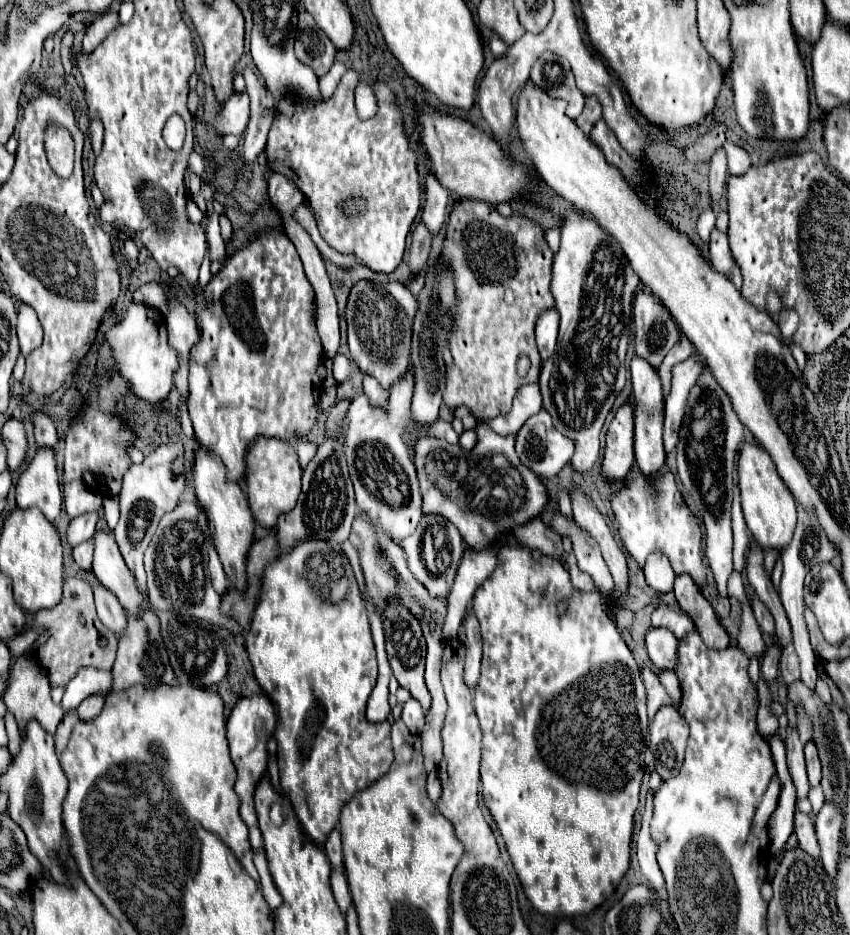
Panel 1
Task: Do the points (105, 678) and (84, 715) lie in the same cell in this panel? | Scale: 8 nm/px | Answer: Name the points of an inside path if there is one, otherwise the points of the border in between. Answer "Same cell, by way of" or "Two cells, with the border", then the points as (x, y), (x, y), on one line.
Two cells, with the border (76, 710), (76, 708), (85, 699), (88, 699), (93, 695), (101, 694), (105, 696)

